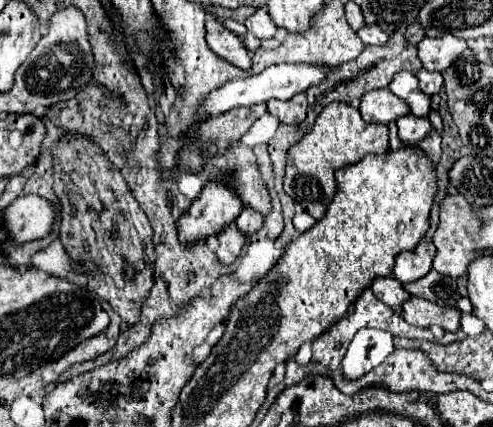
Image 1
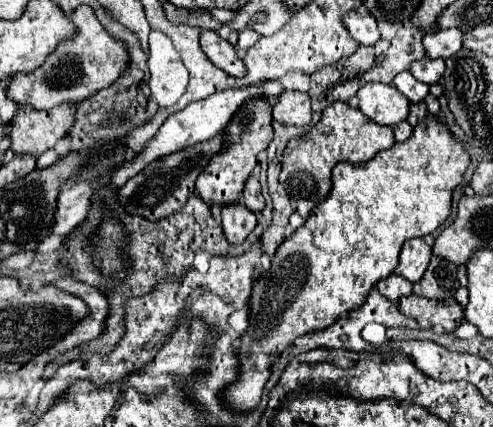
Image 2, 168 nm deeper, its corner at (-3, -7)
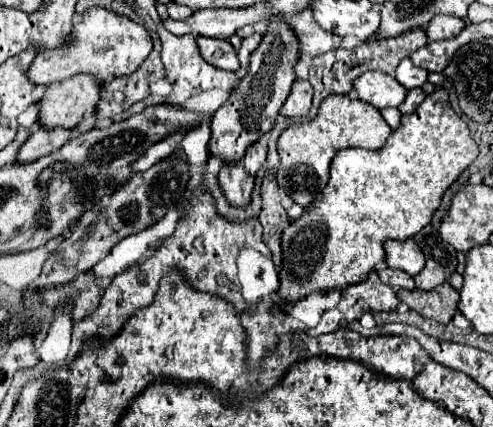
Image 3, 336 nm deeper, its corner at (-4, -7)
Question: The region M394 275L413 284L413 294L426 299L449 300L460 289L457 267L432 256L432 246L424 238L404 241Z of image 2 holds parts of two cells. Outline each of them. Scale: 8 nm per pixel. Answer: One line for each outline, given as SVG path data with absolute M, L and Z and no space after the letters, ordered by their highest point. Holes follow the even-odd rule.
M411 238L404 241L399 255L399 265L394 275L404 277L412 284L423 278L431 262L432 246L424 238Z
M431 256L431 262L429 262L423 278L413 284L413 294L436 300L455 298L456 291L460 289L457 269L453 263Z

